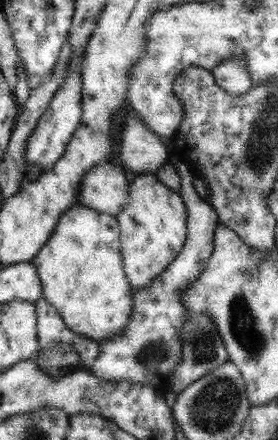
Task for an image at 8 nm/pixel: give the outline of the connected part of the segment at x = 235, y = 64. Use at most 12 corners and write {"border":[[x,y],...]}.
{"border":[[228,57],[210,71],[232,95],[251,87],[244,57]]}

